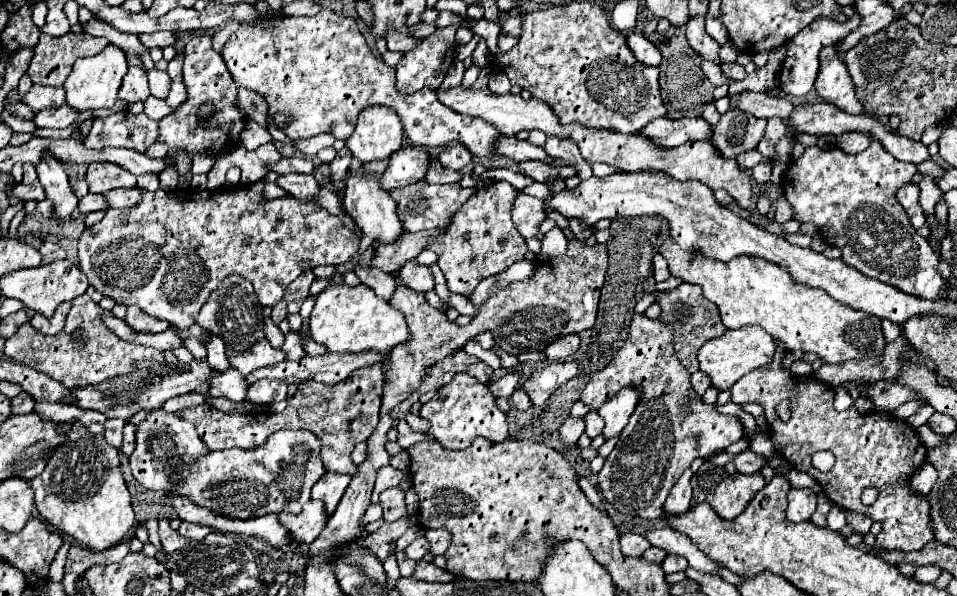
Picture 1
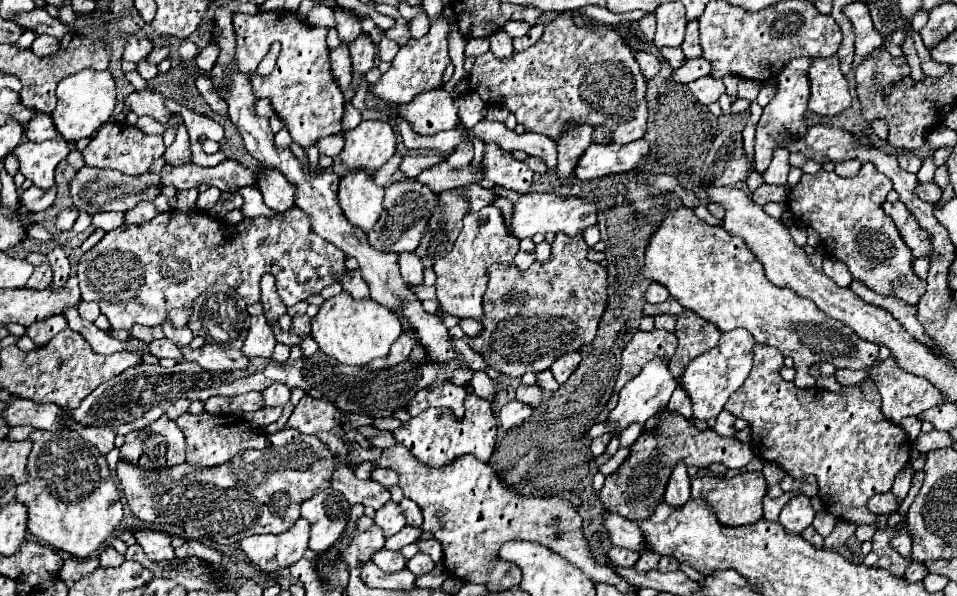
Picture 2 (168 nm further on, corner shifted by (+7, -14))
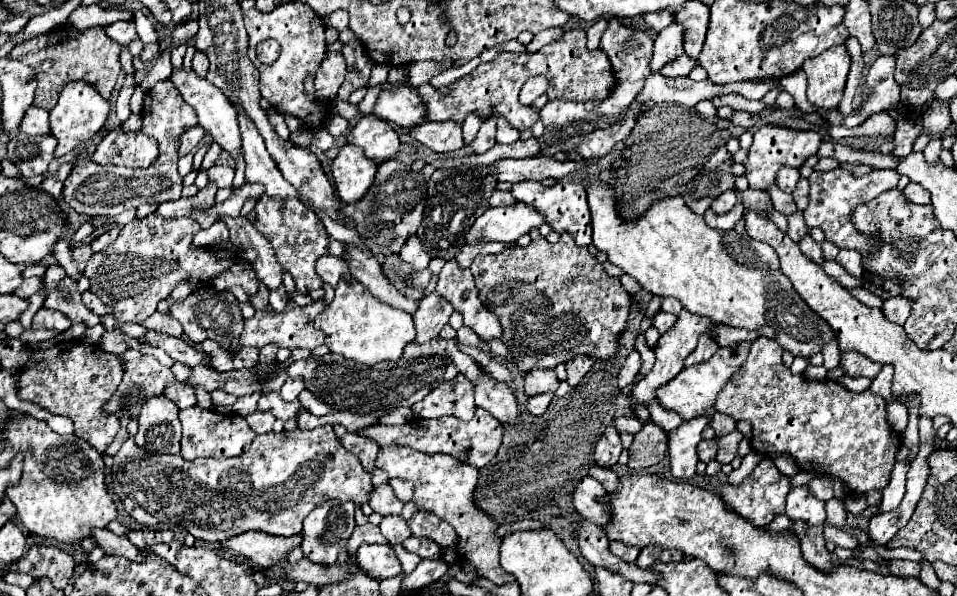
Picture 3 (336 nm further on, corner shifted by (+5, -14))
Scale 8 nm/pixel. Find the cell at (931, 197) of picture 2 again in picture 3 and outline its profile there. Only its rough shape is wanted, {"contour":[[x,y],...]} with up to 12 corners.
{"contour":[[908,183],[904,195],[912,203],[928,205],[930,193],[918,183]]}

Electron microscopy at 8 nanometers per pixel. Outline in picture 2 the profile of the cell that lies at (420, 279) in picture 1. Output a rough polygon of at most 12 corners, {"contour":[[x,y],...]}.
{"contour":[[400,253],[398,265],[406,285],[422,285],[422,261],[414,253]]}

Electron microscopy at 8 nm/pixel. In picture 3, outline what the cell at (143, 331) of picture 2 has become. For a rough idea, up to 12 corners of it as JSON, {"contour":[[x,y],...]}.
{"contour":[[156,311],[142,321],[146,329],[182,335],[182,325],[168,313]]}

